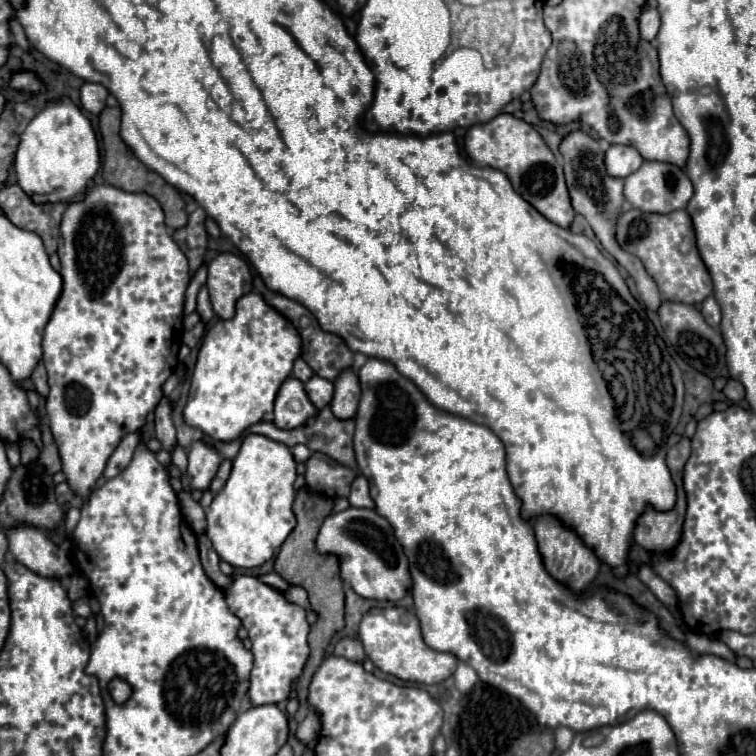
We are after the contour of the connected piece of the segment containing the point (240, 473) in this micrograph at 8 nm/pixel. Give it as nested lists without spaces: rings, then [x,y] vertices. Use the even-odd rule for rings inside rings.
[[[249,433],[243,439],[227,483],[205,509],[207,537],[223,561],[235,569],[259,567],[287,539],[297,523],[291,511],[295,499],[295,467],[297,463],[287,445],[257,433]]]

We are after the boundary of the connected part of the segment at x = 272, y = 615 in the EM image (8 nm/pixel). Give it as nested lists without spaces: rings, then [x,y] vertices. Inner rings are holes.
[[[231,575],[231,585],[225,589],[227,607],[233,615],[239,615],[243,627],[251,639],[251,651],[255,655],[253,671],[251,671],[251,687],[249,699],[253,705],[265,703],[281,703],[287,701],[293,679],[299,677],[307,657],[307,633],[309,621],[303,607],[291,605],[285,601],[283,593],[271,589],[269,585],[259,583],[255,577],[247,575]]]

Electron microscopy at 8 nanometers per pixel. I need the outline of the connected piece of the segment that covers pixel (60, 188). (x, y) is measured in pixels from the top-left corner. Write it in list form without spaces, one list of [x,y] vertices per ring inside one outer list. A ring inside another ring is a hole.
[[[69,99],[47,105],[33,117],[21,135],[15,155],[17,183],[33,201],[65,201],[69,205],[69,201],[85,197],[85,189],[89,189],[99,167],[101,157],[95,131],[89,119]]]

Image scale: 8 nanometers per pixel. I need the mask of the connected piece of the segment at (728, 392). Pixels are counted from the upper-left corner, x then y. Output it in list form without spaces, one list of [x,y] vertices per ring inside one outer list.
[[[729,379],[727,385],[723,387],[723,395],[729,399],[729,401],[741,401],[745,397],[745,389],[739,381],[735,379]]]

